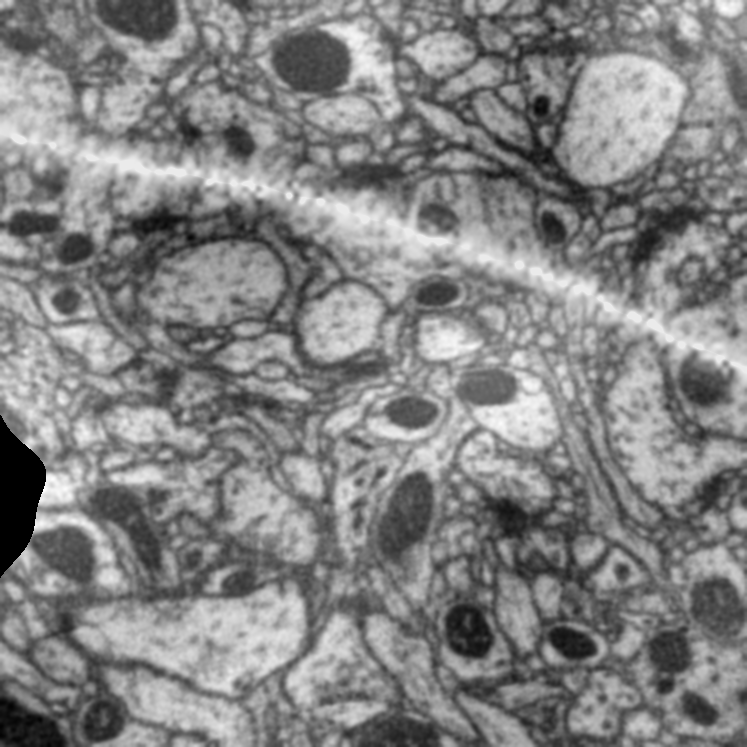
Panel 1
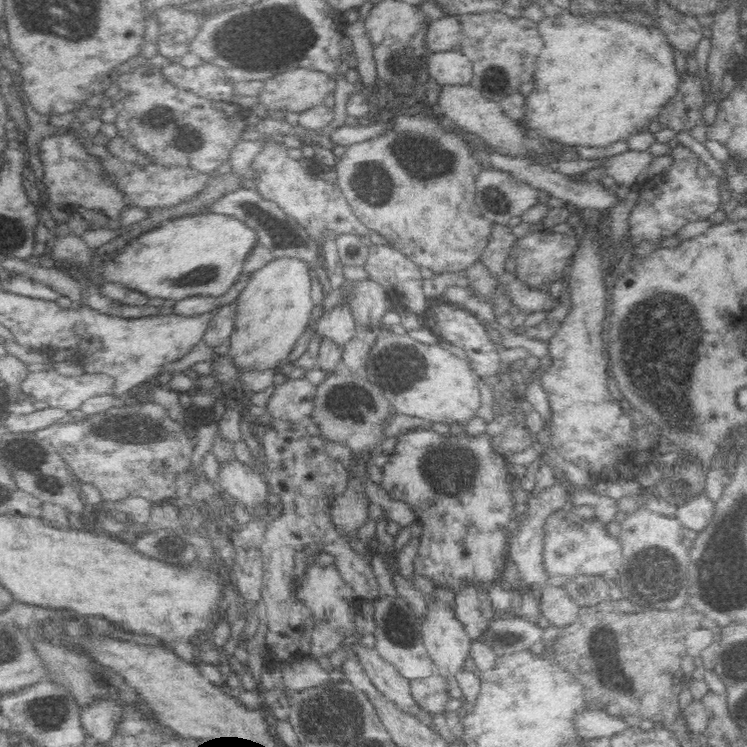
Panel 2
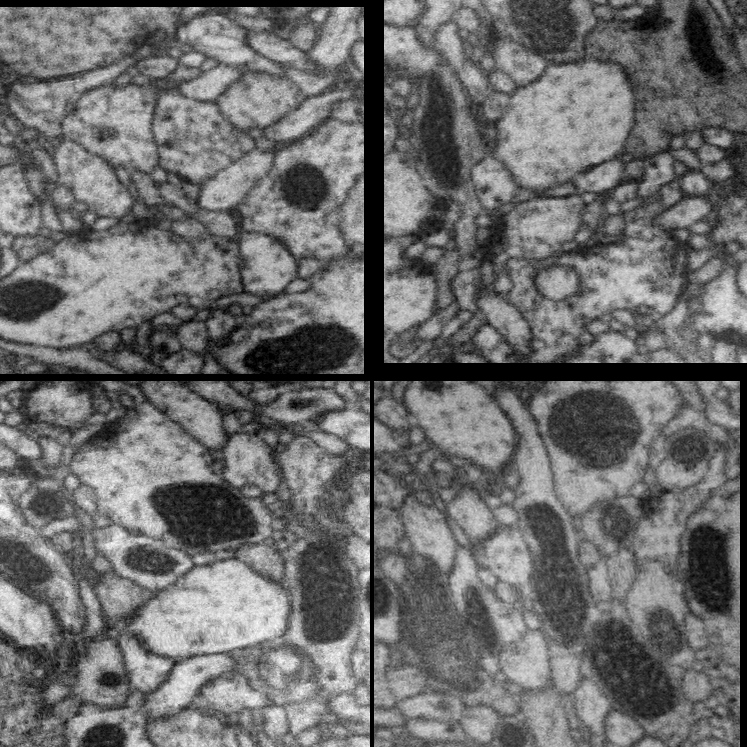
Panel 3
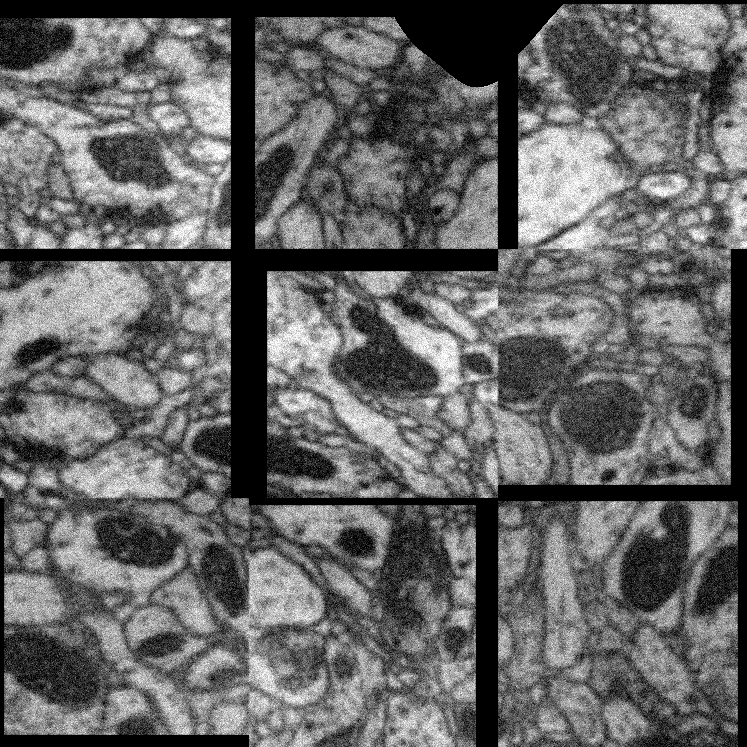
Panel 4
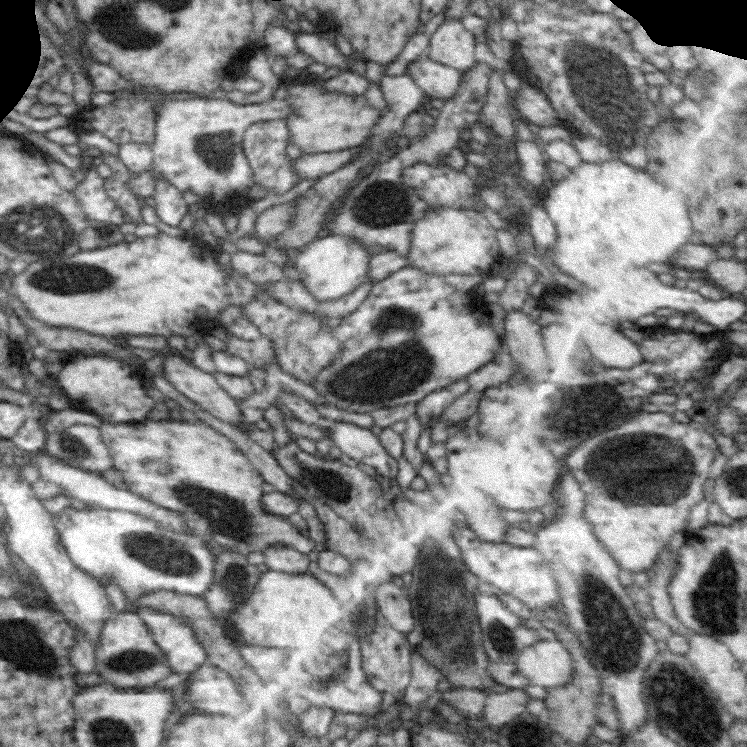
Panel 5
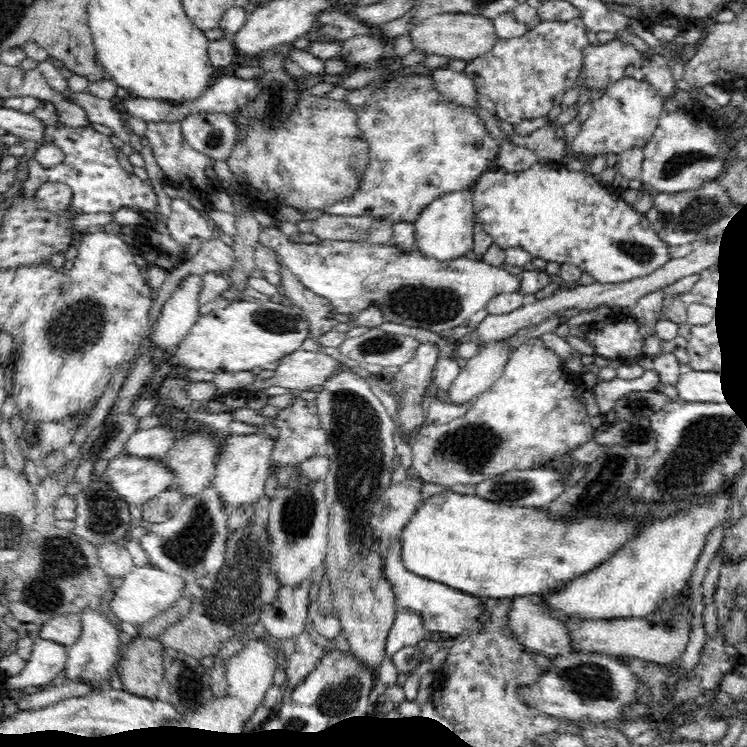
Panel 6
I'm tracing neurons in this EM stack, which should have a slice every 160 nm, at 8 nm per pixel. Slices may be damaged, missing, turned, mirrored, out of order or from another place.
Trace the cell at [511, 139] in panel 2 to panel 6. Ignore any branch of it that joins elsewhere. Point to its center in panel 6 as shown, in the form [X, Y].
[279, 22]

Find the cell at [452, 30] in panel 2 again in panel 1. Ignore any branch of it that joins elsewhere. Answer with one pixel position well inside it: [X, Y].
[488, 71]

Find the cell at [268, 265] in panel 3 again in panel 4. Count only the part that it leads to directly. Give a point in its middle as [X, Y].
[302, 235]

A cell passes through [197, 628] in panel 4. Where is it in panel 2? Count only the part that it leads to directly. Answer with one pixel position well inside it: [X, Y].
[100, 720]

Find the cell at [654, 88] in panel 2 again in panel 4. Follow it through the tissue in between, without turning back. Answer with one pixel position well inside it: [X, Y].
[547, 181]

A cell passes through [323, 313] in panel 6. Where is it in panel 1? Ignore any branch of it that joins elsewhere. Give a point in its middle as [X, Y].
[408, 513]

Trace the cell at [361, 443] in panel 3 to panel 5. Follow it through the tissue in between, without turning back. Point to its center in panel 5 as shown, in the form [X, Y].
[362, 446]

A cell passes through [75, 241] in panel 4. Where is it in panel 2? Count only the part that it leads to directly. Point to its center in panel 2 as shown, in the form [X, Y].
[71, 177]

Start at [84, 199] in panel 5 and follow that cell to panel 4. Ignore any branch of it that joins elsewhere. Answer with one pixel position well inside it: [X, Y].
[41, 239]

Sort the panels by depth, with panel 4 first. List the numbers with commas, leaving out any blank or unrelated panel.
4, 5, 3, 6, 1, 2

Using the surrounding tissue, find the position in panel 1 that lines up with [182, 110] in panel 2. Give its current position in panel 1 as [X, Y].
[239, 125]

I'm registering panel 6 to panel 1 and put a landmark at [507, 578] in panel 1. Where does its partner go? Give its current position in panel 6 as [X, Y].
[244, 473]

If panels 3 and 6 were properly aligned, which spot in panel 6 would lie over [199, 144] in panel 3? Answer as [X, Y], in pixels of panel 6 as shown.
[521, 80]

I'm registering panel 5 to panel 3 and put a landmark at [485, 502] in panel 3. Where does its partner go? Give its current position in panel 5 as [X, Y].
[504, 527]

